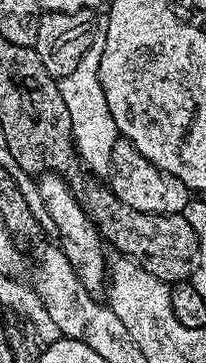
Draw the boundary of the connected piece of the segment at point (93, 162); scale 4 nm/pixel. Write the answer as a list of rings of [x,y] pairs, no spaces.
[[[95,46],[80,58],[80,66],[72,70],[72,74],[58,80],[60,98],[64,98],[64,106],[68,106],[68,118],[72,118],[71,134],[74,136],[74,151],[78,153],[81,163],[90,168],[95,177],[102,178],[109,173],[112,162],[112,150],[120,139],[116,122],[112,122],[112,110],[108,110],[108,101],[104,98],[104,90],[100,86],[100,54],[101,47]]]

